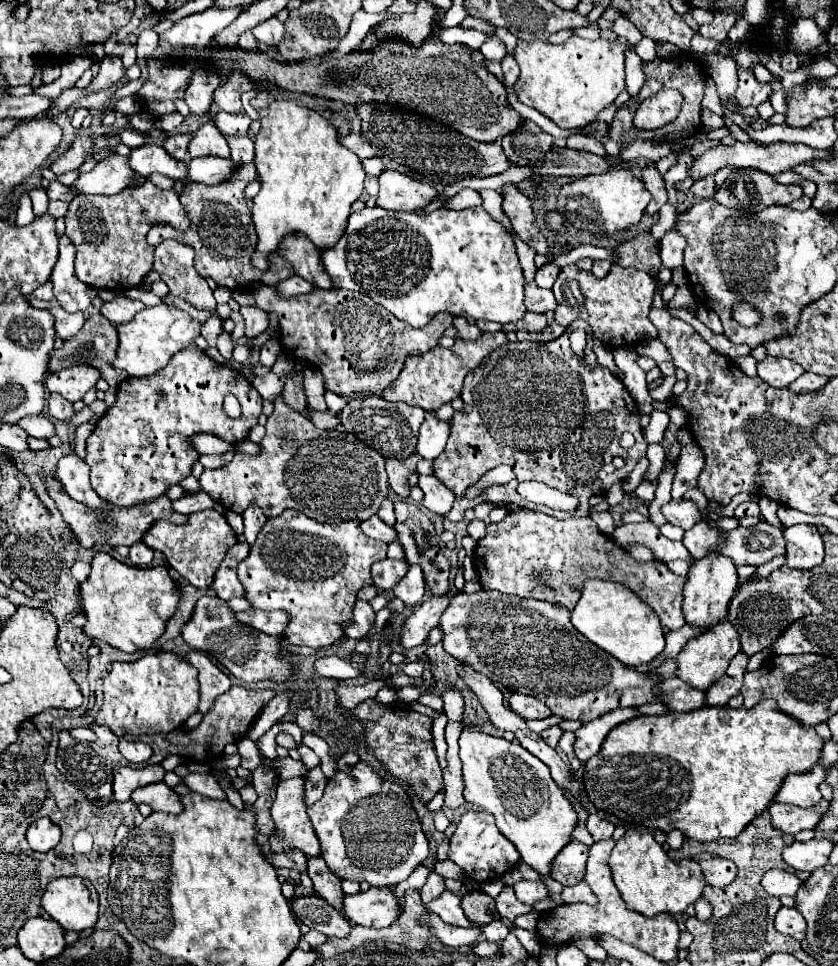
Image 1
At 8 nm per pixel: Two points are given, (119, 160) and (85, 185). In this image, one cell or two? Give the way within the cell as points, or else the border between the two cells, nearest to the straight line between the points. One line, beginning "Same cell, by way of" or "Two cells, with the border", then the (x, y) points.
Same cell, by way of (116, 176)

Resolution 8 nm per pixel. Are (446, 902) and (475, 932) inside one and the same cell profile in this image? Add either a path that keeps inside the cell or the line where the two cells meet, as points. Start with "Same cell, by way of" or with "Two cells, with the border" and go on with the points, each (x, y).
Two cells, with the border (427, 912), (434, 913), (435, 915), (438, 915), (445, 923), (450, 923), (456, 926), (471, 926), (472, 924)

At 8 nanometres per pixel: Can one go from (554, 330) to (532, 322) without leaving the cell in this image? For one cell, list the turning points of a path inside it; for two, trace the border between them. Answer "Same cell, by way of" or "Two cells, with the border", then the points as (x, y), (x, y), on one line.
Two cells, with the border (518, 330), (525, 330), (529, 333), (538, 333), (545, 329), (545, 327), (548, 325)

